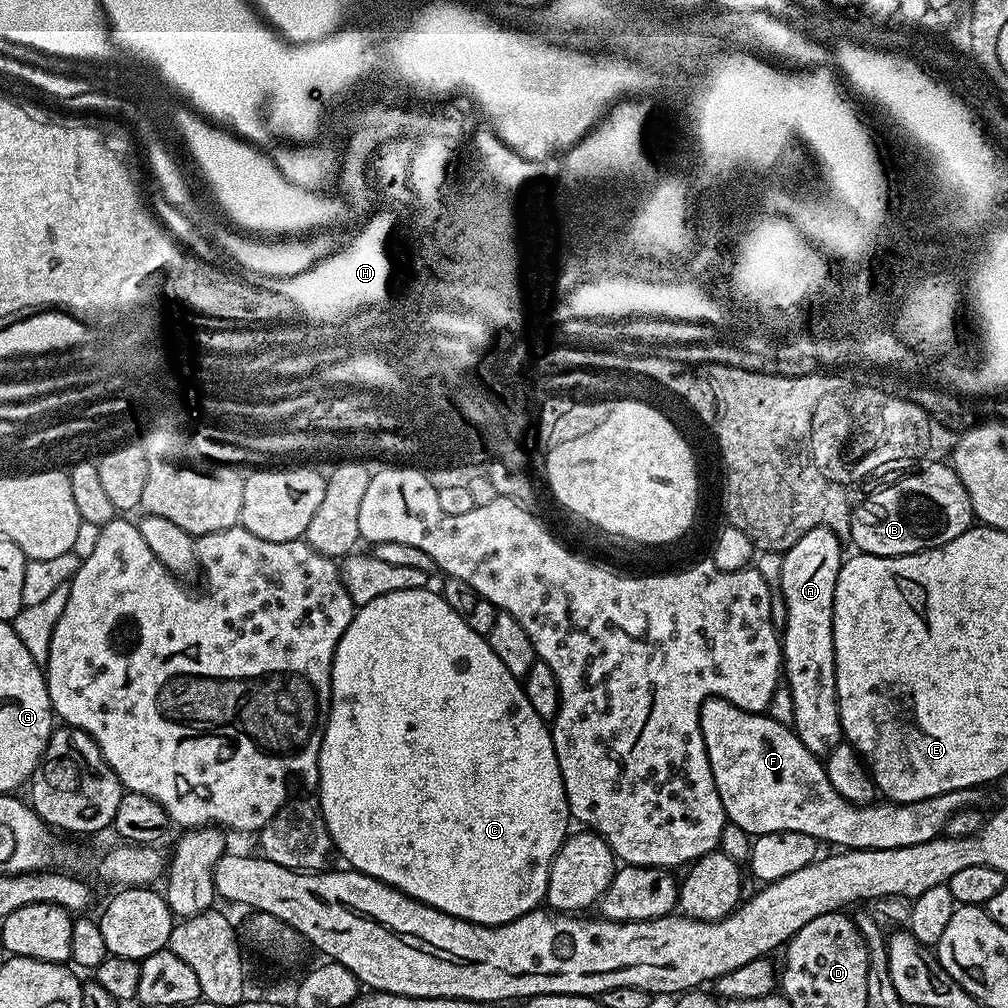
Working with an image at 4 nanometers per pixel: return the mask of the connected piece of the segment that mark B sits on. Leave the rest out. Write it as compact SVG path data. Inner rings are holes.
M925 463L921 472L912 472L909 476L902 477L897 484L892 484L881 492L870 493L857 508L855 505L851 509L848 536L857 544L860 552L871 556L909 556L915 552L924 552L927 548L940 548L946 542L958 538L958 534L973 527L972 503L966 494L966 486L962 486L951 463L932 463L936 464Z

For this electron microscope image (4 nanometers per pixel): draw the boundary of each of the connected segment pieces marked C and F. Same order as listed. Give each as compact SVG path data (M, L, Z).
M431 587L415 588L414 590L394 590L394 594L382 594L382 598L374 598L374 602L366 602L359 605L353 611L350 626L346 626L346 634L338 642L334 650L334 662L332 663L332 705L328 711L328 721L326 730L322 738L320 747L320 757L318 758L318 770L320 771L320 782L318 785L318 805L321 814L324 816L325 824L331 836L335 851L340 852L349 860L351 867L357 872L365 872L367 876L373 876L376 880L381 880L383 884L391 884L393 888L400 892L405 892L408 896L413 896L415 900L421 900L424 904L429 904L431 908L442 910L451 916L457 916L463 920L468 920L471 924L505 924L514 922L514 918L522 918L522 914L537 911L545 903L547 894L547 880L550 878L552 859L558 854L560 847L563 846L566 837L569 835L570 817L568 814L568 803L566 802L566 790L562 782L562 774L558 766L558 758L554 754L554 742L549 725L538 714L534 714L534 706L526 698L521 681L502 666L498 654L490 650L485 637L474 634L462 618L453 610L443 595L439 591L432 592Z
M710 696L706 702L702 702L700 729L702 742L706 742L706 758L710 758L710 774L714 774L714 786L718 790L718 798L722 798L727 823L746 830L753 838L775 832L797 832L810 834L818 842L824 843L825 840L828 844L837 844L835 847L840 850L894 850L902 846L918 846L922 842L937 839L955 812L979 805L979 787L959 788L910 804L852 804L846 798L842 798L842 794L838 794L834 786L830 786L824 760L806 750L806 746L802 746L795 731L787 723L774 719L771 714L747 712L717 696Z

